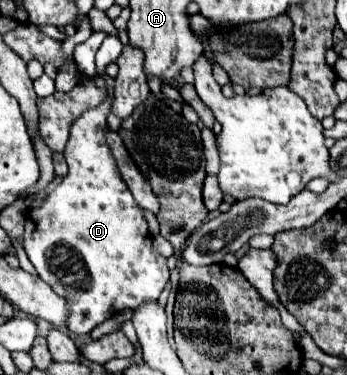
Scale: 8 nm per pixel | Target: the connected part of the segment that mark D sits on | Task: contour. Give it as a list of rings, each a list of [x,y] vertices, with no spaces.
[[[107,37],[95,55],[95,87],[103,87],[105,103],[85,111],[71,125],[71,135],[67,147],[63,151],[65,161],[69,165],[67,177],[53,189],[53,193],[45,199],[39,209],[31,209],[25,221],[25,251],[39,277],[63,299],[67,299],[67,329],[75,335],[91,333],[99,323],[115,315],[117,311],[137,311],[143,303],[155,301],[169,281],[167,259],[157,255],[153,249],[153,239],[149,235],[149,227],[145,221],[145,211],[135,203],[131,191],[123,183],[119,169],[115,167],[115,159],[105,139],[107,115],[111,109],[111,95],[107,91],[105,67],[117,61],[123,45],[117,37]]]

